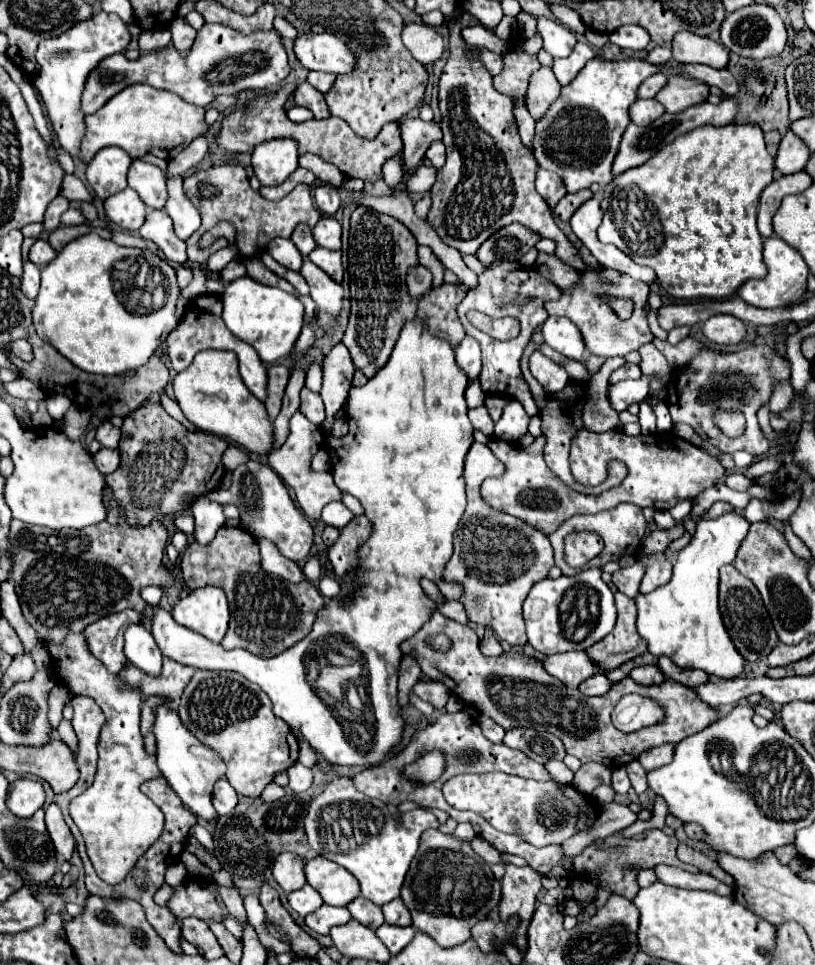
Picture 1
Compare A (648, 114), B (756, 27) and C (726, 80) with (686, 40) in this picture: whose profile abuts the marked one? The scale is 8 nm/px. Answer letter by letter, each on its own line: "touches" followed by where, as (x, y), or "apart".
A: apart
B: touches (725, 47)
C: touches (704, 64)

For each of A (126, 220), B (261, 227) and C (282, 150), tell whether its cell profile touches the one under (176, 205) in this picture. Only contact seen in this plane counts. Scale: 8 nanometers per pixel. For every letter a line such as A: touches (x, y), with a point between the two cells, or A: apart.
A: apart
B: touches (193, 206)
C: apart

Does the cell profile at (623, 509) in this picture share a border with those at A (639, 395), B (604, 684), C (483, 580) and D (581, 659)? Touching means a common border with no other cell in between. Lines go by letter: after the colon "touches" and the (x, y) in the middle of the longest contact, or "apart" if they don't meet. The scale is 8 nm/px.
A: apart
B: apart
C: touches (552, 549)
D: apart

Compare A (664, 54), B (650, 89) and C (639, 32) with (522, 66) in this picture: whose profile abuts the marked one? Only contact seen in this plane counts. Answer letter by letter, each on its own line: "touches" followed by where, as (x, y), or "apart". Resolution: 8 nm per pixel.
A: apart
B: apart
C: apart

